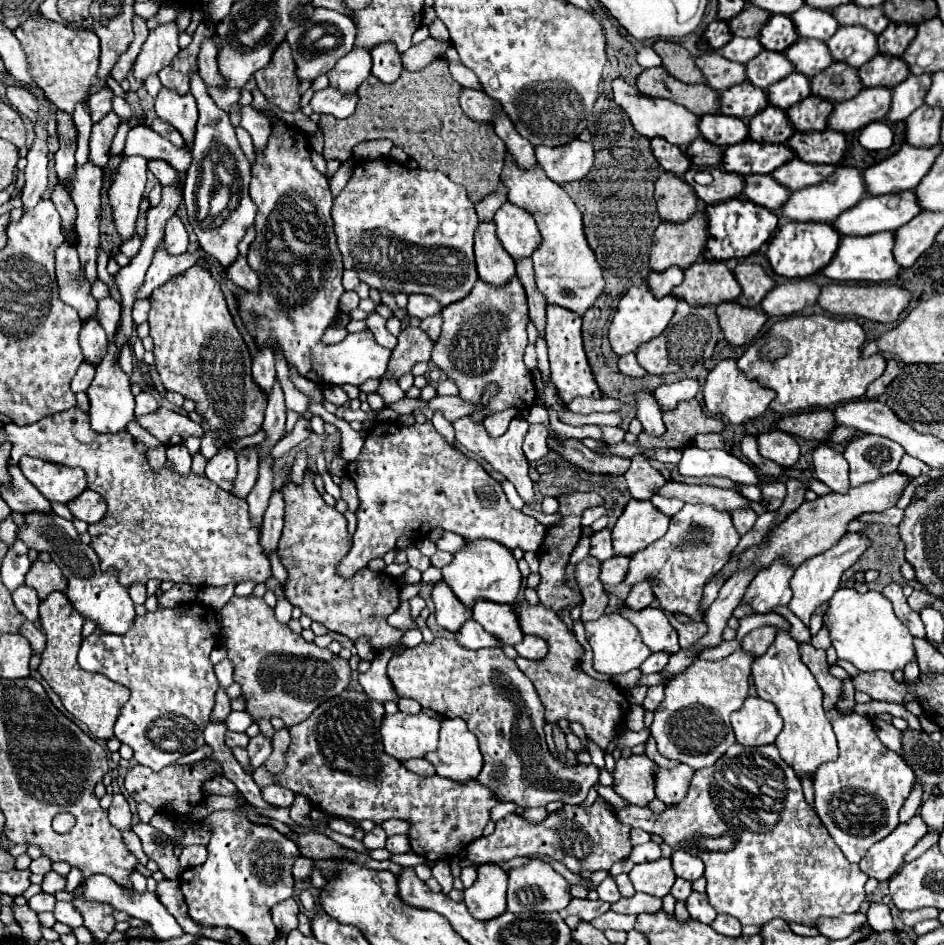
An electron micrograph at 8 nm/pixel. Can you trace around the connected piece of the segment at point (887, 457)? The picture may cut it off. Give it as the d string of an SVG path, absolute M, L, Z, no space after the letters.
M880 435L852 439L844 449L844 459L850 463L850 485L860 487L896 471L904 453L900 443Z

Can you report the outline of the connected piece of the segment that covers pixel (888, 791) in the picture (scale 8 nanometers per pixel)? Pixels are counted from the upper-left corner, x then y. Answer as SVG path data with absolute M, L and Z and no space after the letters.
M848 713L848 715L840 715L832 721L834 733L838 737L838 749L840 755L836 761L832 763L824 763L816 769L814 773L814 807L816 813L820 815L822 823L826 825L828 833L832 835L832 839L836 841L836 845L842 849L842 853L846 855L846 859L850 863L860 863L860 859L866 855L866 851L878 843L880 839L884 839L886 835L890 835L898 821L898 811L902 807L902 803L906 801L908 793L912 791L914 785L914 771L906 765L906 761L890 751L878 737L872 721L864 715L858 713Z

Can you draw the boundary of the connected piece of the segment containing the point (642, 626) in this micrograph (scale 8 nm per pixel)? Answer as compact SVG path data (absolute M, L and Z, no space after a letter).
M622 605L618 611L640 631L640 637L650 647L650 651L668 651L668 653L680 651L676 629L670 625L662 609L644 607L640 611L632 611L630 607Z

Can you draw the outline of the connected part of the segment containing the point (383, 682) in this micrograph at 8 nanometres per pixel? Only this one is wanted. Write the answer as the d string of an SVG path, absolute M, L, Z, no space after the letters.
M392 647L384 649L382 653L378 653L374 657L370 671L360 675L360 685L364 687L364 693L370 699L380 701L380 703L386 703L386 701L398 703L400 701L400 695L396 695L396 689L392 687L392 681L386 675L386 665L392 659L392 655L394 655Z

